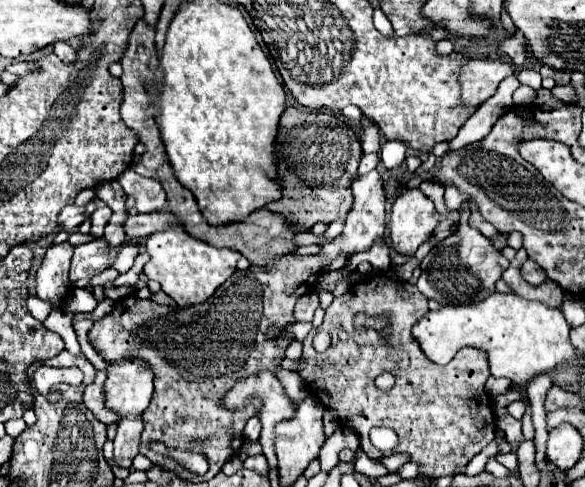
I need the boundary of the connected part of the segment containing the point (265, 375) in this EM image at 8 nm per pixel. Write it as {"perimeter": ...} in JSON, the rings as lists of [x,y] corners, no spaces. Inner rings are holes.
{"perimeter":[[[261,371],[261,373],[255,373],[255,377],[245,377],[241,381],[237,381],[237,385],[233,385],[233,389],[225,391],[223,397],[221,397],[221,403],[225,405],[225,409],[229,411],[237,411],[237,409],[245,409],[249,403],[259,403],[261,407],[255,411],[255,415],[259,417],[261,421],[261,437],[259,437],[259,443],[262,445],[262,452],[265,455],[269,467],[278,469],[278,461],[274,451],[274,427],[277,421],[283,421],[283,419],[289,419],[293,417],[293,401],[285,395],[285,391],[281,389],[277,377],[269,371]]]}

